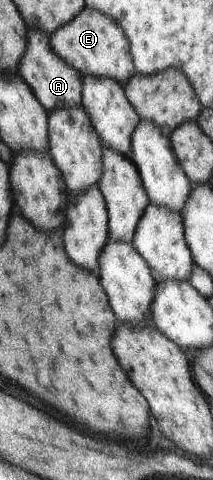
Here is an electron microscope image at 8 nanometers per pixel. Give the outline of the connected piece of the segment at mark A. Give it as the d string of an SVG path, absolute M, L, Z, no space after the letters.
M42 29L28 31L28 49L24 53L24 59L20 61L18 75L31 87L32 93L39 99L40 105L48 112L64 107L82 107L80 91L83 91L82 77L71 65L62 61L51 46L51 35L44 33Z

